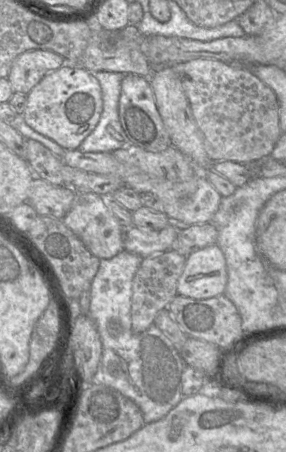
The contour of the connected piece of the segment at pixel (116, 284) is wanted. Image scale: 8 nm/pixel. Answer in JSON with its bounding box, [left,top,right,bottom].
[88,250,186,423]

